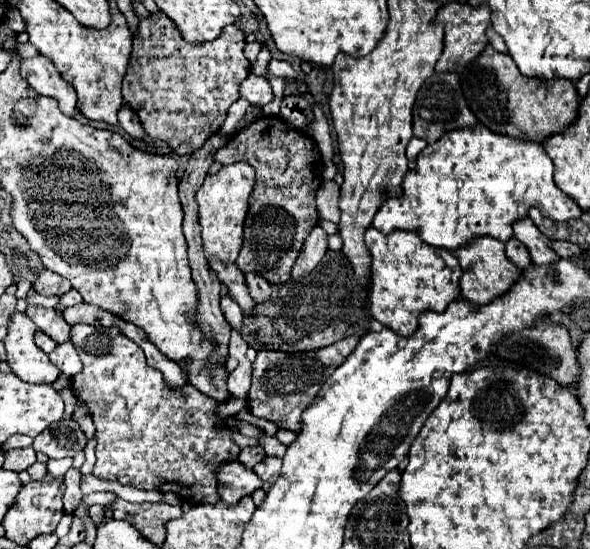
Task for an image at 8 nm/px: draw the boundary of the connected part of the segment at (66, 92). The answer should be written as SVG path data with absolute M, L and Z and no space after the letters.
M37 55L37 57L31 57L31 59L23 59L19 71L39 95L47 95L47 97L57 99L59 101L59 109L65 115L69 115L69 117L79 115L75 89L59 75L59 71L51 63L51 59L43 57L43 55Z

